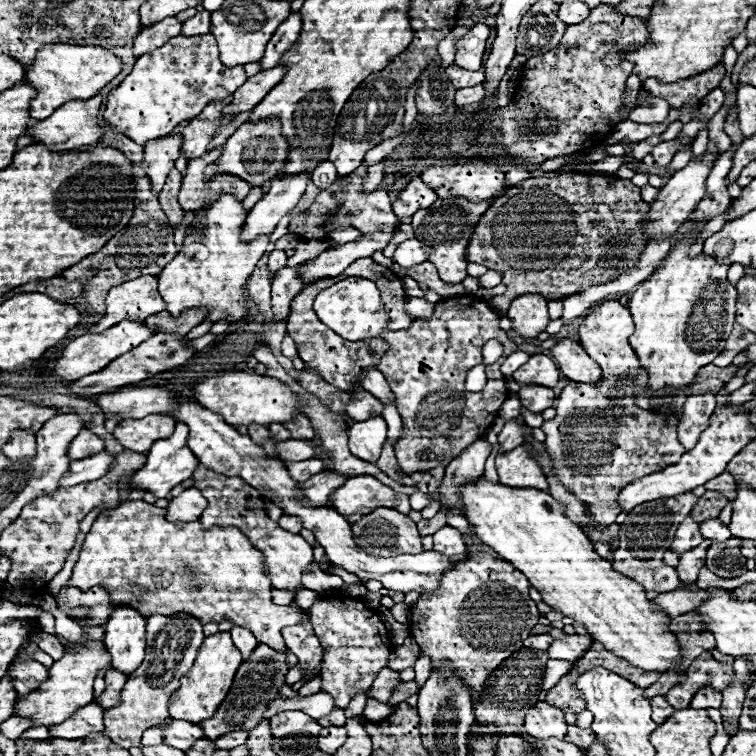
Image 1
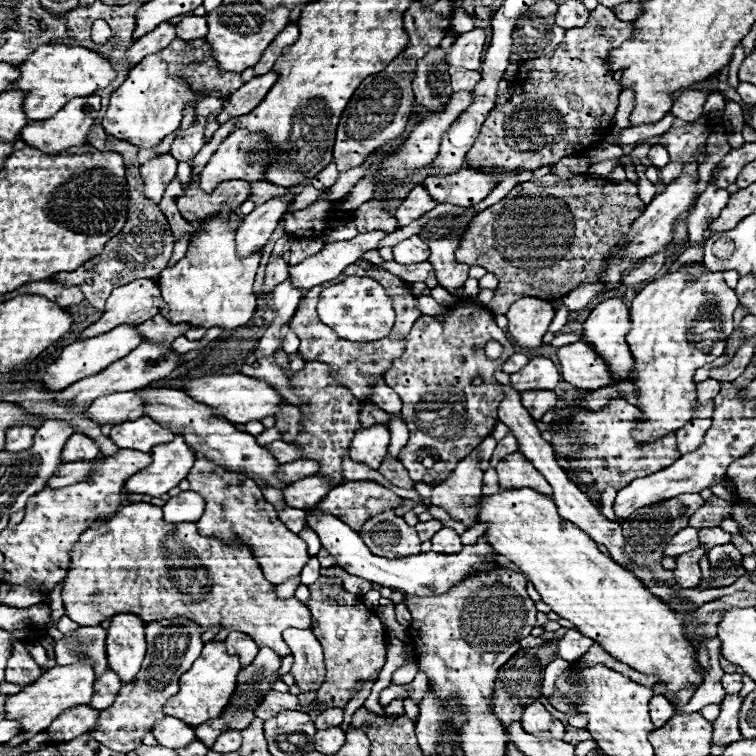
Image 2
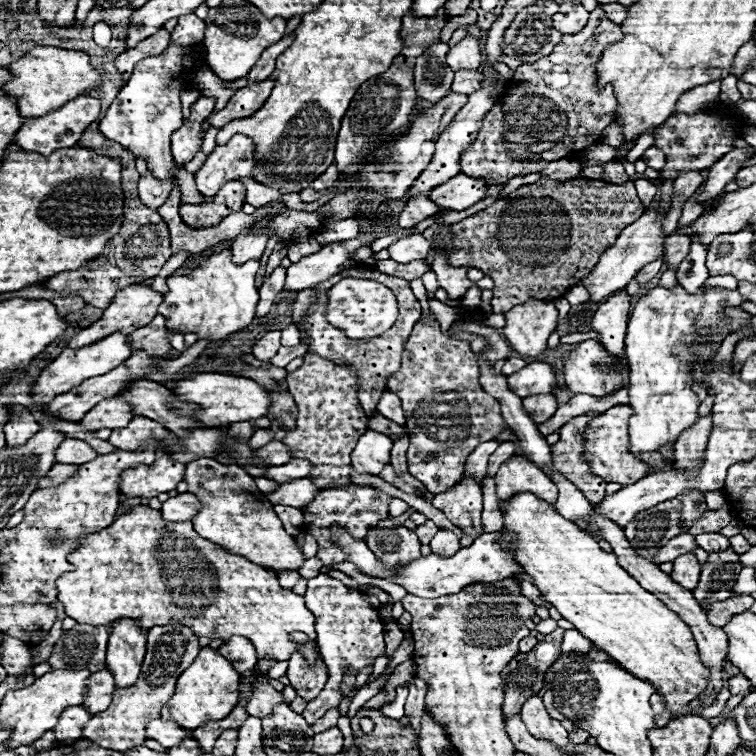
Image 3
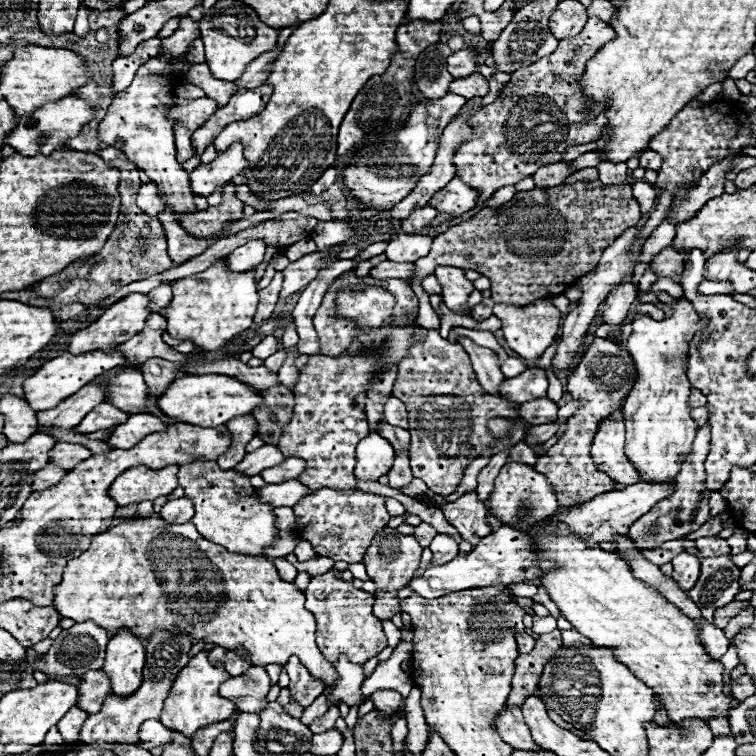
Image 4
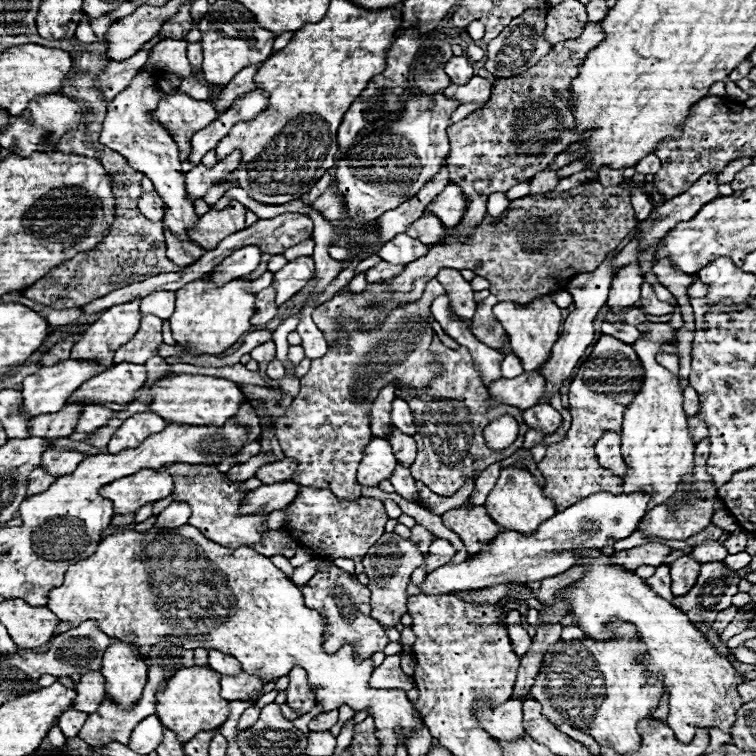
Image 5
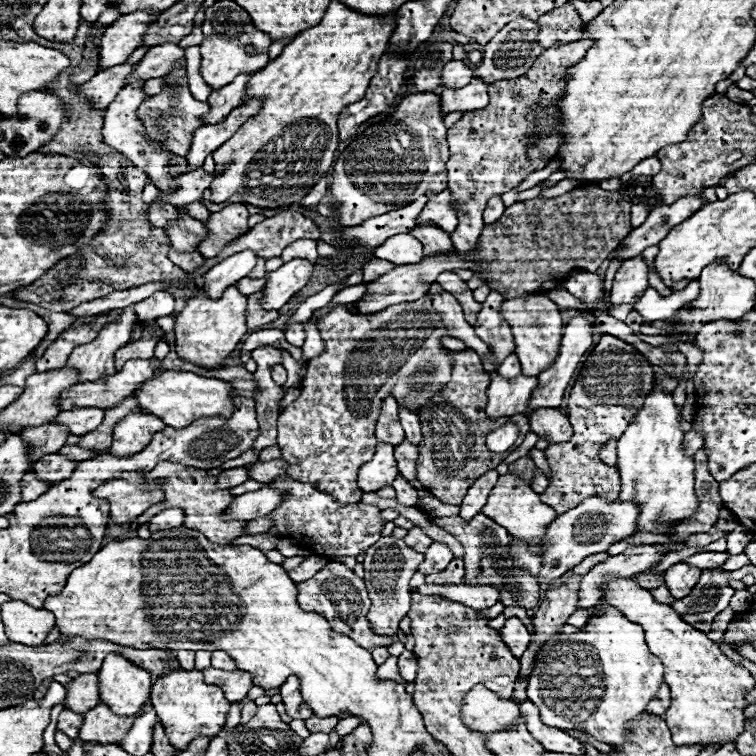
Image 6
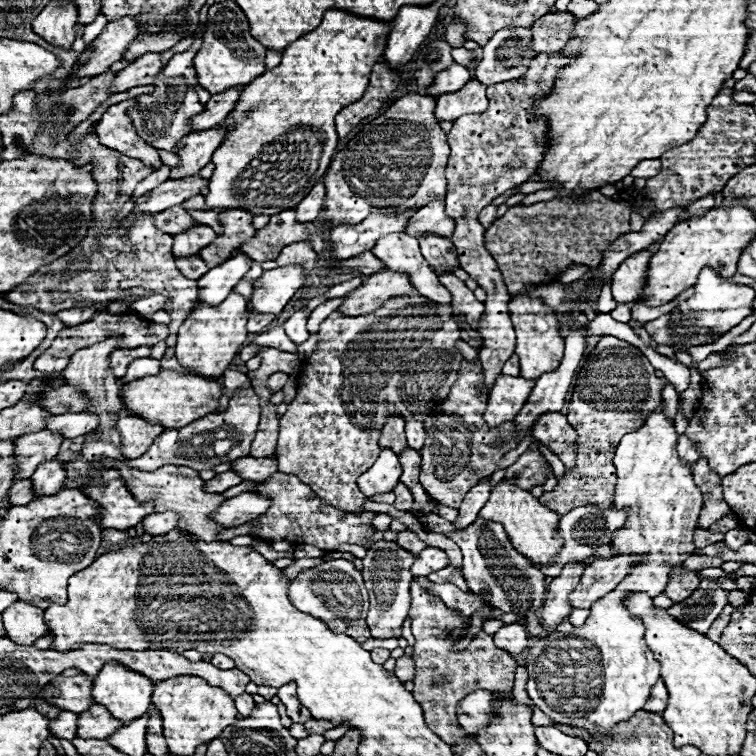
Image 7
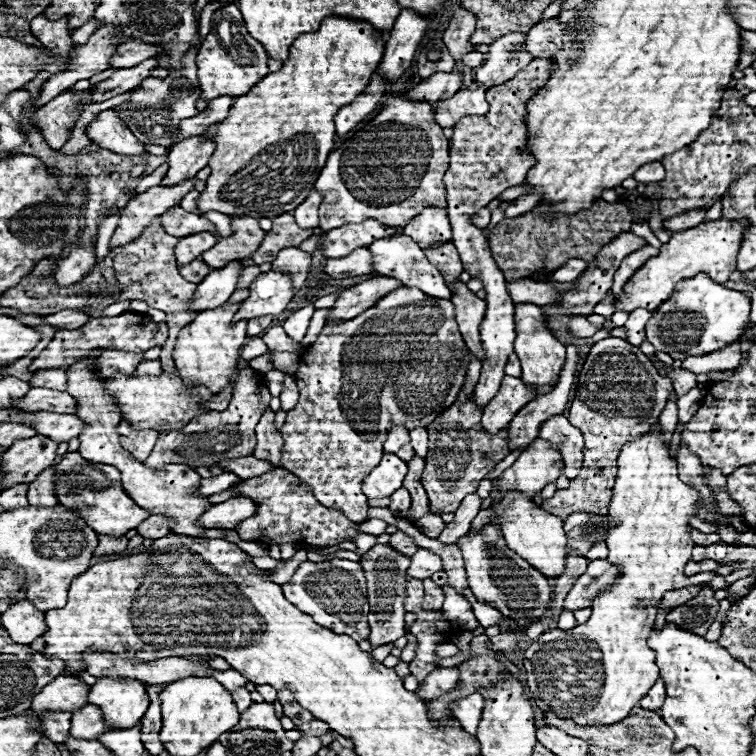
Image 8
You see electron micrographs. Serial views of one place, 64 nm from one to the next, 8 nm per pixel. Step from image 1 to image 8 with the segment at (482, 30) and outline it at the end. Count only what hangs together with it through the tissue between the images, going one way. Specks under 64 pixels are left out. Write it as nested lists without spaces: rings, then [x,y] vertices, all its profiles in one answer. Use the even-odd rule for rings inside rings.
[[[452,70],[448,74],[432,74],[432,78],[422,80],[416,88],[406,92],[406,98],[412,98],[414,102],[440,102],[444,98],[450,98],[460,90],[462,76],[458,70]]]

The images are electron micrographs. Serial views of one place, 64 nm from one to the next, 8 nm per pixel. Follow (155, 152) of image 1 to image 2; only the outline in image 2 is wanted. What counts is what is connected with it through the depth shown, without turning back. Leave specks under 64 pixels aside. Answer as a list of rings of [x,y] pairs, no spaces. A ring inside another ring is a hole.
[[[170,152],[168,154],[160,154],[160,156],[152,158],[152,160],[148,160],[140,168],[144,196],[148,196],[152,202],[160,202],[168,182],[174,178],[172,172],[176,170],[176,164],[178,162],[174,160],[174,156]]]

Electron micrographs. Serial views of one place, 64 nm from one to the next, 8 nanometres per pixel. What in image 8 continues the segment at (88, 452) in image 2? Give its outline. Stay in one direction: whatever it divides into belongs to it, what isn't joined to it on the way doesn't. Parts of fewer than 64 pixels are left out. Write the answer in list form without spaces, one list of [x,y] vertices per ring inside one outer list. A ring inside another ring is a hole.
[[[50,466],[44,472],[38,474],[38,478],[28,484],[28,502],[32,506],[56,506],[56,496],[54,496],[54,482],[58,480],[56,470]]]

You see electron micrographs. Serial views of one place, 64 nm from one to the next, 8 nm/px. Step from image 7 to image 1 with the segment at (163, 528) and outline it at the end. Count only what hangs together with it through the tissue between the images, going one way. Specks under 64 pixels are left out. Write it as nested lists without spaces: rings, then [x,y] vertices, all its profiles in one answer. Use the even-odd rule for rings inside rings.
[[[188,488],[178,498],[172,498],[166,506],[166,520],[170,522],[194,522],[202,516],[206,508],[206,498],[200,490]]]

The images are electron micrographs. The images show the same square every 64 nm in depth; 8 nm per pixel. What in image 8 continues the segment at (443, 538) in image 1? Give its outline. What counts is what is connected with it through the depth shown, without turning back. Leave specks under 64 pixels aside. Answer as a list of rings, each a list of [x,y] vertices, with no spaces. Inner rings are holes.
[[[420,548],[414,556],[412,556],[412,564],[408,568],[408,576],[416,578],[416,580],[426,580],[430,578],[434,572],[442,570],[442,560],[432,554],[430,550]]]

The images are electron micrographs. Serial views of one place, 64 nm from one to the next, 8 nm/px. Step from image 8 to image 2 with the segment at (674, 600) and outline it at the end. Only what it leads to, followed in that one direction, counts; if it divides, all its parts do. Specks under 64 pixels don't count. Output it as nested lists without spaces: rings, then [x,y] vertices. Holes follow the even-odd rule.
[[[704,548],[690,550],[688,554],[682,554],[676,558],[676,568],[674,568],[674,578],[680,588],[696,588],[700,584],[700,566],[698,560],[704,554]]]

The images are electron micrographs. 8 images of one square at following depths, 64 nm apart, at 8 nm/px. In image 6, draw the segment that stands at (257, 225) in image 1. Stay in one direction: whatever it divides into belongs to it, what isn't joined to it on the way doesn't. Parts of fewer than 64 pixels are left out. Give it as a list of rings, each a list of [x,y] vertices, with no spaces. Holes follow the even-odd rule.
[[[242,250],[222,262],[218,262],[212,270],[208,270],[198,284],[204,286],[204,292],[208,294],[208,298],[220,298],[220,294],[224,294],[224,290],[232,284],[236,284],[240,278],[246,278],[252,268],[256,266],[256,256],[250,250]]]

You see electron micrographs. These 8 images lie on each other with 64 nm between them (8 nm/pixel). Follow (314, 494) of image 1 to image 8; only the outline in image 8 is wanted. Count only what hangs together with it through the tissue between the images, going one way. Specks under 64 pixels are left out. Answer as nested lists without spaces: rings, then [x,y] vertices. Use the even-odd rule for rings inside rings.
[[[230,498],[222,504],[210,506],[200,518],[198,524],[204,528],[234,528],[240,520],[256,514],[256,504],[248,498]]]

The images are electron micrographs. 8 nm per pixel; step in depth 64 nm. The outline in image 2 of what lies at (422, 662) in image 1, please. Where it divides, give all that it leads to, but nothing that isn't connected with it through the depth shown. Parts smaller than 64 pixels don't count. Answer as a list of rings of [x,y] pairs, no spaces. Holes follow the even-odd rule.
[[[418,672],[416,678],[410,682],[410,686],[412,686],[412,690],[408,692],[408,698],[414,700],[414,704],[420,706],[422,698],[424,698],[424,694],[428,690],[428,678],[426,678],[426,674],[424,672]]]

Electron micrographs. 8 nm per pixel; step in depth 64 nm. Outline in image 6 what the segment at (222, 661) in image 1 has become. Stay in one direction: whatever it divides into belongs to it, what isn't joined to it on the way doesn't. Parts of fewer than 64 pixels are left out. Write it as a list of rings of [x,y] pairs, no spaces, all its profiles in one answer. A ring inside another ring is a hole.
[[[198,670],[172,672],[164,678],[158,678],[152,686],[150,700],[158,712],[162,726],[166,728],[172,746],[178,752],[186,750],[198,736],[214,738],[226,726],[226,714],[230,710],[230,700],[226,700],[224,692],[214,684],[206,684],[202,672]]]

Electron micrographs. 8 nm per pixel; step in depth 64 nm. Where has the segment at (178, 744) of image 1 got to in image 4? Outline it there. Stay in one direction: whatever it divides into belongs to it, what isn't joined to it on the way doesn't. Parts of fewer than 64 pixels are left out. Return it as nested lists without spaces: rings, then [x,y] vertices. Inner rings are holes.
[[[148,720],[144,722],[144,726],[140,726],[140,742],[136,742],[136,746],[152,750],[154,746],[164,746],[166,742],[170,742],[170,736],[172,730],[168,730],[160,720]]]

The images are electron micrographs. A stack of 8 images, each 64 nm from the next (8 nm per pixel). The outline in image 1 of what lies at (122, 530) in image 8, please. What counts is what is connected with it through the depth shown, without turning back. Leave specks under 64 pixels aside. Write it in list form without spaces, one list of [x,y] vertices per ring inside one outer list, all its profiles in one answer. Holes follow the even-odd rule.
[[[178,422],[174,434],[168,440],[154,442],[147,454],[148,462],[146,462],[146,466],[142,470],[138,470],[136,474],[132,474],[130,488],[132,490],[152,492],[156,498],[166,498],[174,486],[178,486],[180,482],[188,480],[192,476],[192,472],[194,472],[194,468],[196,468],[198,462],[196,462],[196,456],[192,454],[192,450],[188,450],[187,436],[188,426],[184,426],[182,422]]]

